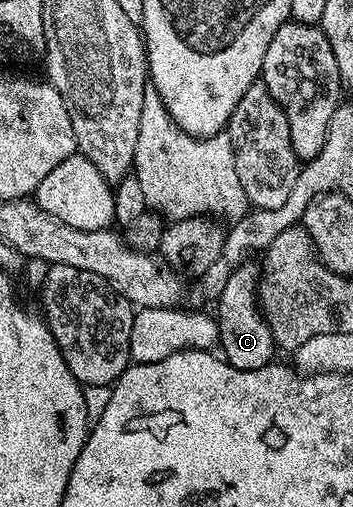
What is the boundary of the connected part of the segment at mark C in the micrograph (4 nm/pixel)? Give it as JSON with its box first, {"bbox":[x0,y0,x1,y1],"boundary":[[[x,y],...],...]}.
{"bbox":[216,261,276,371],"boundary":[[[247,261],[237,267],[228,277],[228,285],[224,285],[224,293],[216,300],[216,318],[218,320],[218,341],[221,358],[241,371],[251,371],[267,367],[275,362],[276,344],[272,329],[266,324],[258,302],[258,280],[260,267],[257,262]]]}

